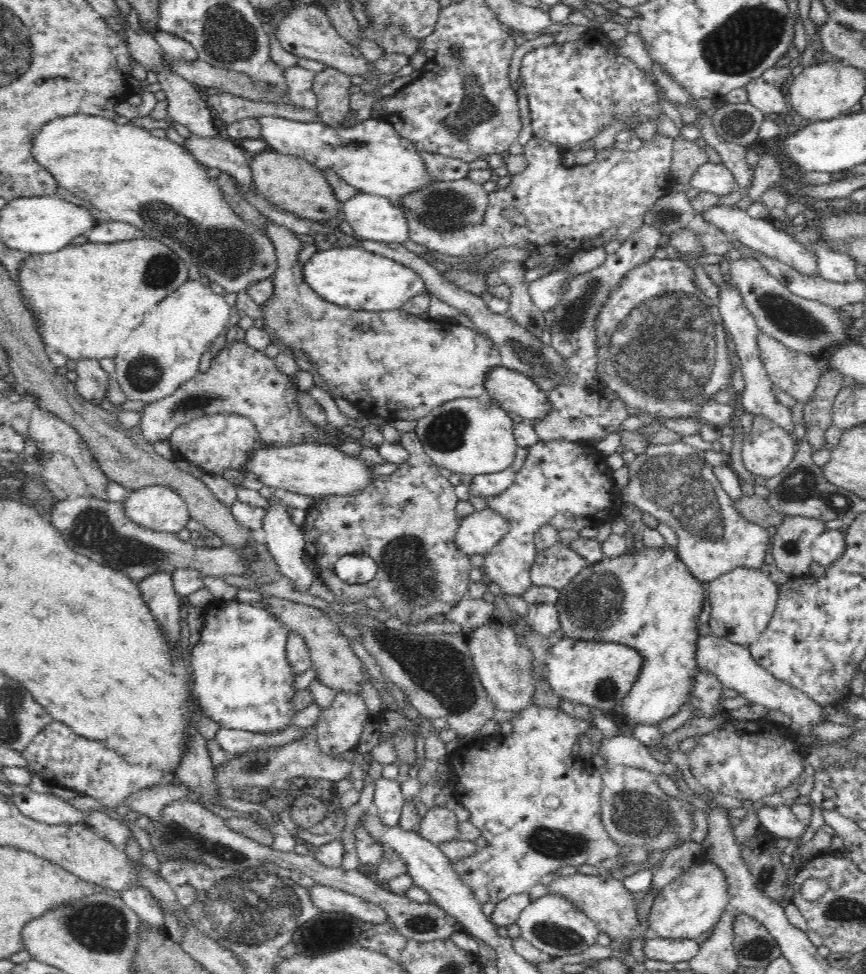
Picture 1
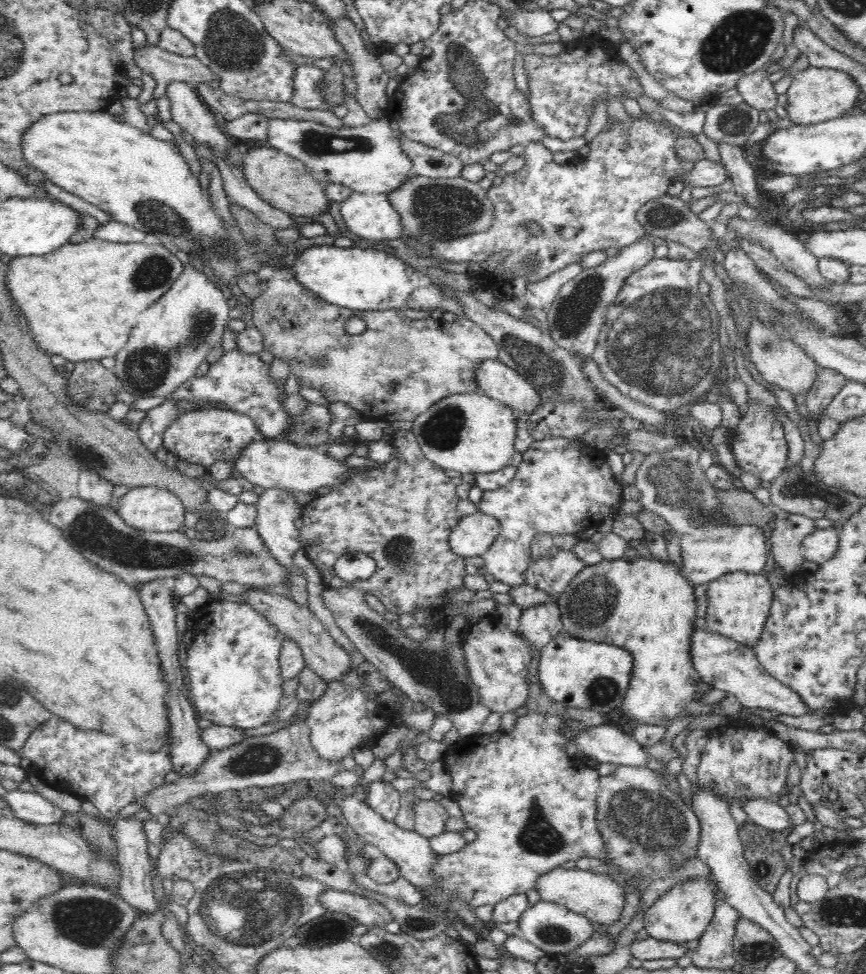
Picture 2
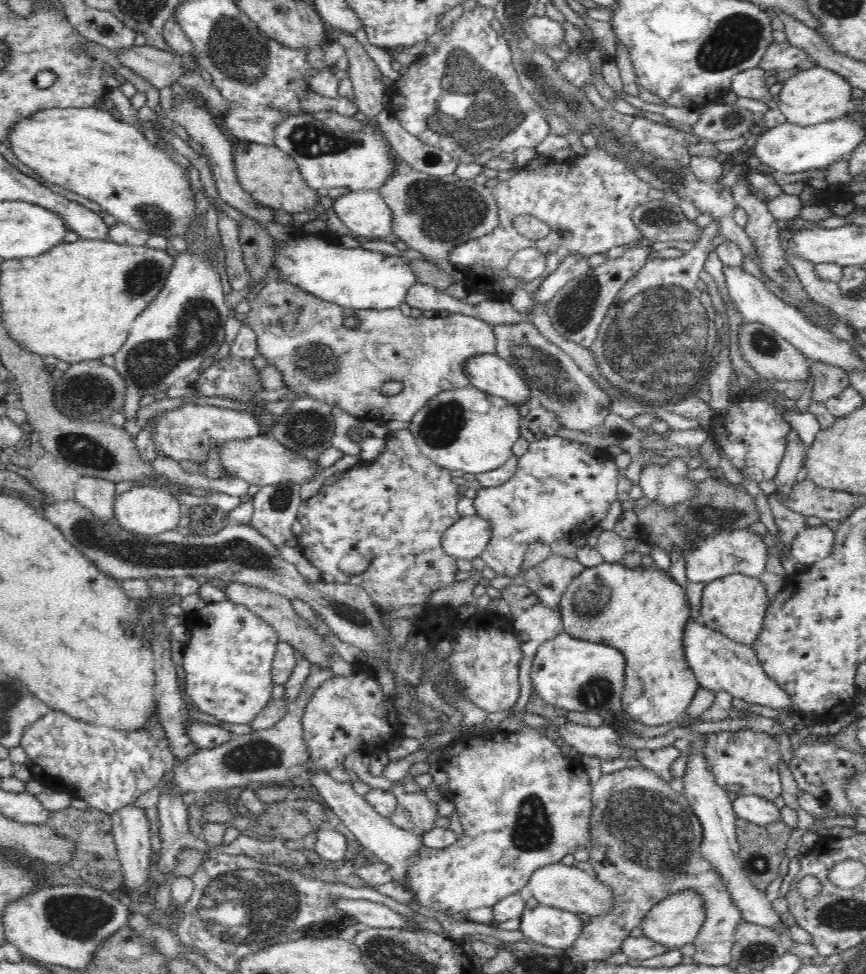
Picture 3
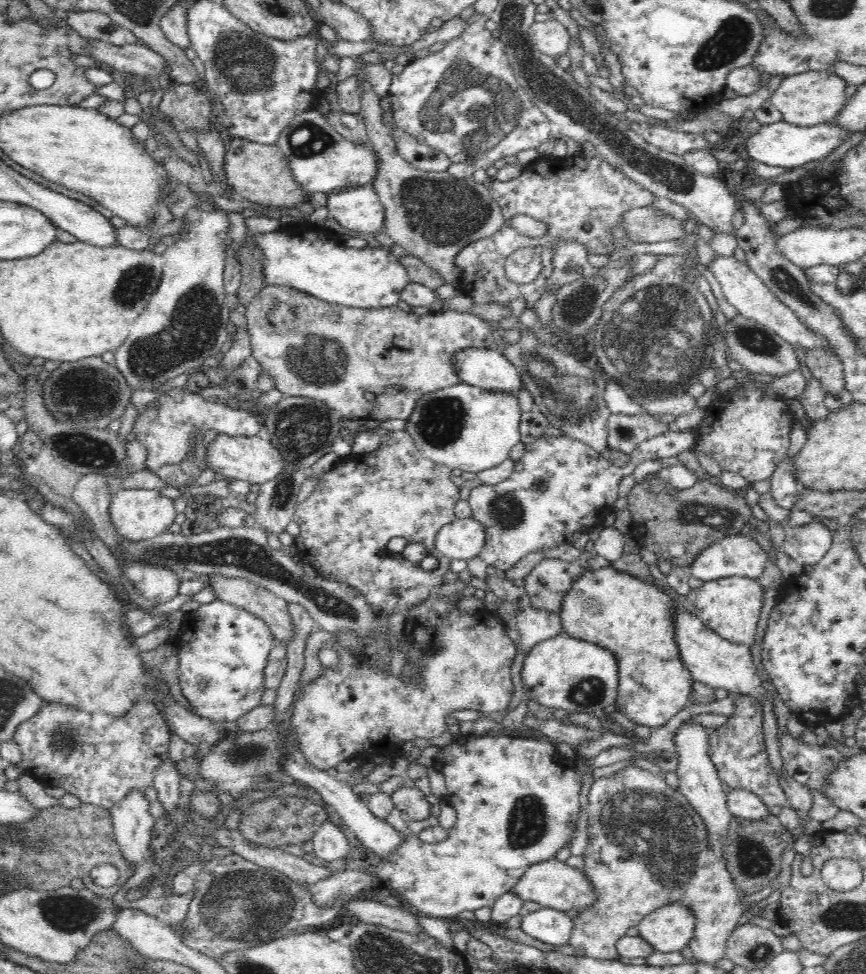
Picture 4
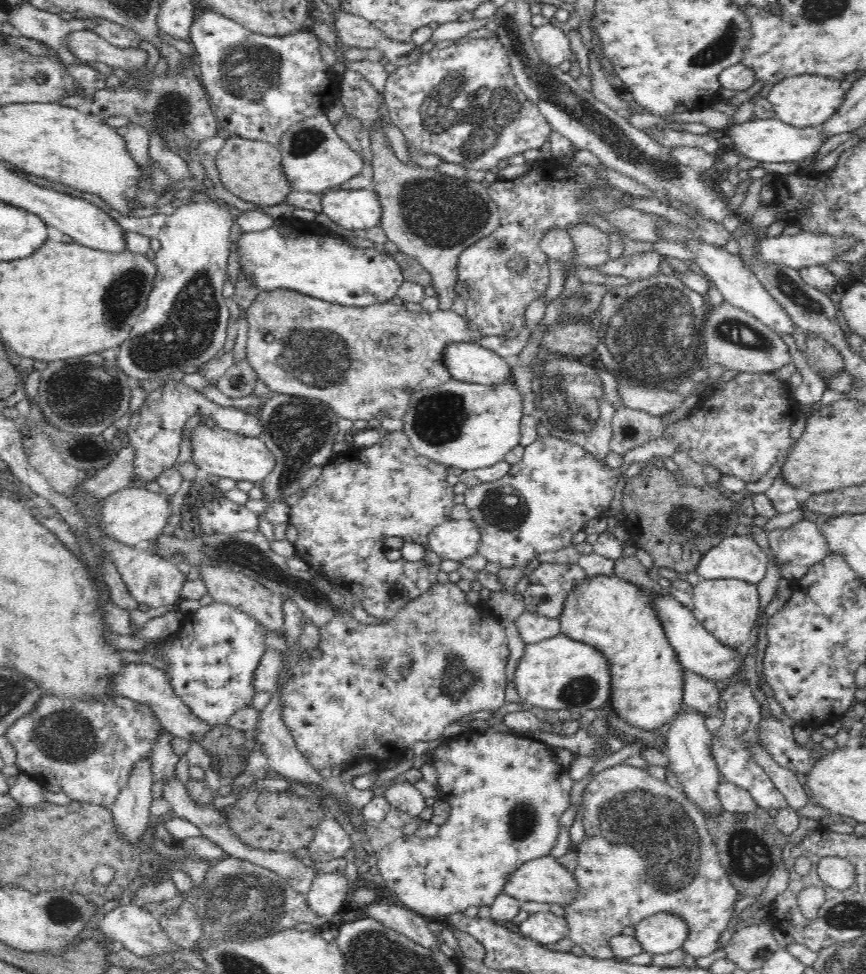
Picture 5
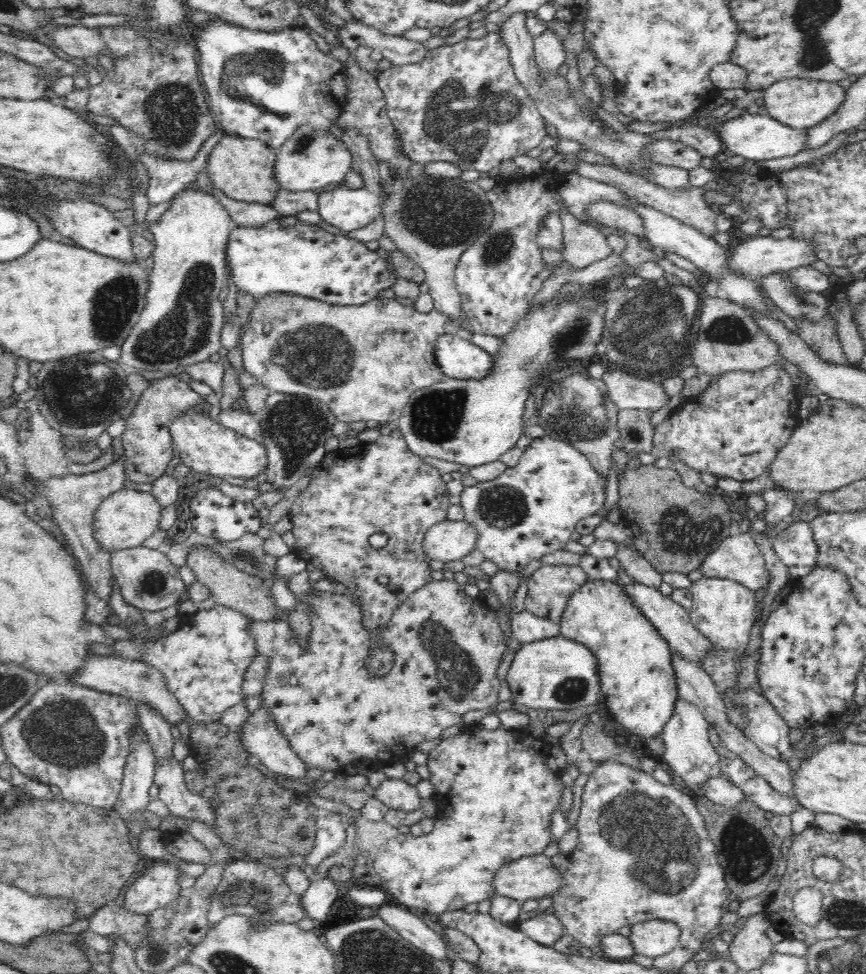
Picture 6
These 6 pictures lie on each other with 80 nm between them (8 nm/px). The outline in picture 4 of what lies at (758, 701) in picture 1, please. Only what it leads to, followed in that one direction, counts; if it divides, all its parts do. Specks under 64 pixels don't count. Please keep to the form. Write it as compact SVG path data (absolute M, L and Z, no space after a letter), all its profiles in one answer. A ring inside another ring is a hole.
M675 608L673 614L674 638L684 667L690 671L694 681L702 682L716 690L724 688L732 696L744 694L755 700L763 698L772 702L770 694L762 686L762 680L752 662L750 647L746 644L734 644L710 630L698 615Z

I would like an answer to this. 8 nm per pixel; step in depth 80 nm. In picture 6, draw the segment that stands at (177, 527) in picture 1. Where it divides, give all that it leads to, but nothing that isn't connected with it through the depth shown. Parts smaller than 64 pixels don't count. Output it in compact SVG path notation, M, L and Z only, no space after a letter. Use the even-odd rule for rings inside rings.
M120 489L107 496L96 509L94 520L91 522L94 538L106 552L122 550L142 545L144 540L150 538L160 522L160 512L164 506L149 493L134 489Z

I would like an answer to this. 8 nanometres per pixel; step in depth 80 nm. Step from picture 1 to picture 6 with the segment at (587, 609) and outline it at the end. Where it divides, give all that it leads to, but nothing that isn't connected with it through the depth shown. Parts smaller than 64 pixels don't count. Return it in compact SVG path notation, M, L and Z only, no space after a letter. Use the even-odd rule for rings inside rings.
M589 580L570 596L560 623L564 638L587 646L598 659L600 691L616 722L643 739L660 736L672 718L679 698L678 681L672 667L672 649L657 628L634 606L622 585L616 584L615 580Z

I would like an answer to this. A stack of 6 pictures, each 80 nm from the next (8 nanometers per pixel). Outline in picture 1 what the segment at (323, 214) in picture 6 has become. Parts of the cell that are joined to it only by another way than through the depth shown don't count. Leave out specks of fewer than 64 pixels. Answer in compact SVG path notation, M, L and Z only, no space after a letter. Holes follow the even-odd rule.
M358 193L344 202L343 212L359 240L400 244L409 240L411 228L405 212L388 198Z

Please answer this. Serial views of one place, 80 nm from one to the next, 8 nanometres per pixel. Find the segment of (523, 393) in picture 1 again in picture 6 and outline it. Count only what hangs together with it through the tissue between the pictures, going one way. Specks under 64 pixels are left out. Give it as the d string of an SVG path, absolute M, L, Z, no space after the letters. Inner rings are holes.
M441 334L433 348L435 361L446 377L481 379L493 367L493 356L460 335Z

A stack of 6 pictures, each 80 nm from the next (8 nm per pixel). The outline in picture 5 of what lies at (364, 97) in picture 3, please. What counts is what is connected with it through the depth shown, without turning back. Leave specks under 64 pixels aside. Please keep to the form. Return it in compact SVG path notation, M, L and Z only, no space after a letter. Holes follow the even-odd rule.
M374 126L374 128L370 128L369 132L372 143L372 146L370 146L372 149L372 178L375 185L375 191L379 196L380 205L382 206L382 218L380 226L386 234L389 242L392 242L403 254L414 258L416 262L418 262L425 269L428 275L431 276L431 284L437 292L437 299L440 304L440 310L451 310L454 304L454 298L456 298L458 295L455 290L455 286L457 285L457 266L459 257L467 247L473 246L475 243L478 243L478 240L486 238L486 236L490 236L490 234L494 234L498 226L501 226L501 213L498 205L494 203L494 200L490 199L488 190L478 182L471 182L466 178L453 178L452 176L438 173L438 171L434 169L422 169L420 166L411 167L406 165L406 163L402 163L394 155L394 151L392 151L390 142L387 139L386 132L383 131L381 126Z

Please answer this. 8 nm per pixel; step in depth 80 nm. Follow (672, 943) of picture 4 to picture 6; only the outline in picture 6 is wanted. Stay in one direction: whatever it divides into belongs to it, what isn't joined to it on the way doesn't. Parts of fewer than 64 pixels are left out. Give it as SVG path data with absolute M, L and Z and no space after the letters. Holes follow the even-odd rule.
M646 920L631 926L630 941L634 954L656 958L678 948L680 929L667 920Z

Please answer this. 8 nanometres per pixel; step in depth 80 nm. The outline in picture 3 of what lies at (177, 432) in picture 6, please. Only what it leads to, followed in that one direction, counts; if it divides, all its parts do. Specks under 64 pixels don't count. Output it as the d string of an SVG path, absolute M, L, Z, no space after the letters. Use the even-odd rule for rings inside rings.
M263 433L258 436L241 441L228 441L219 446L218 456L225 476L238 477L250 484L266 486L282 482L302 484L312 478L322 468L318 460L308 461L302 454L294 454L282 443Z

